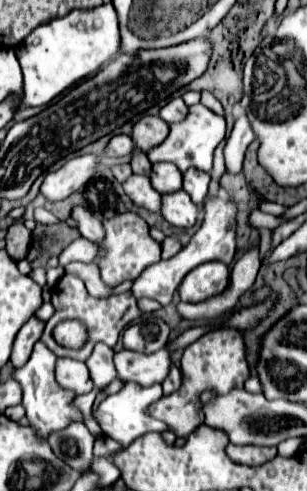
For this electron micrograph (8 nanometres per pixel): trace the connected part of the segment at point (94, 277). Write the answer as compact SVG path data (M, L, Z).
M71 262L71 264L65 266L65 272L77 274L77 276L83 280L83 284L85 284L85 288L87 288L87 292L89 292L91 296L97 296L97 298L99 298L99 296L111 296L111 288L103 284L103 280L101 280L101 276L99 276L99 268L97 268L95 264Z

